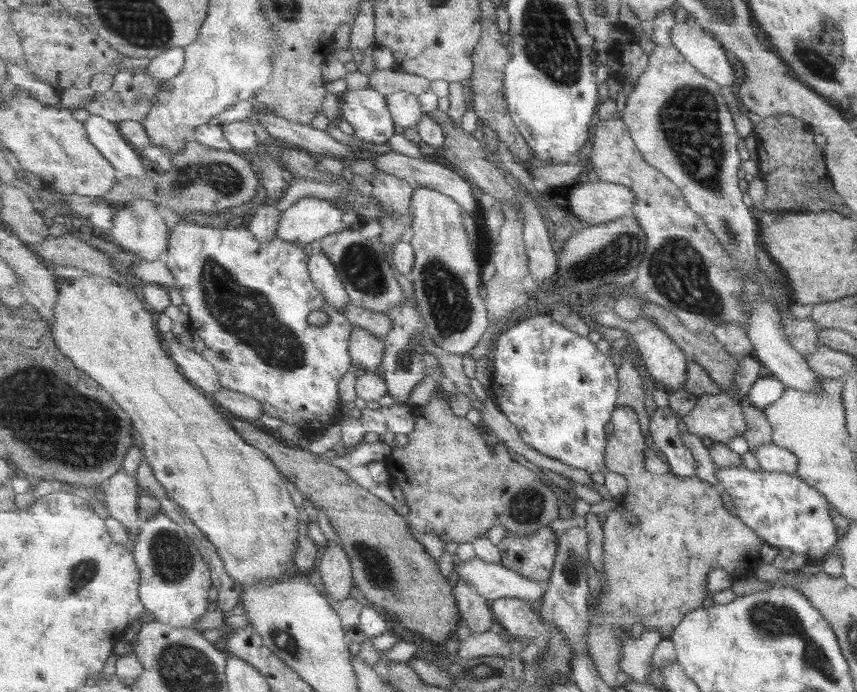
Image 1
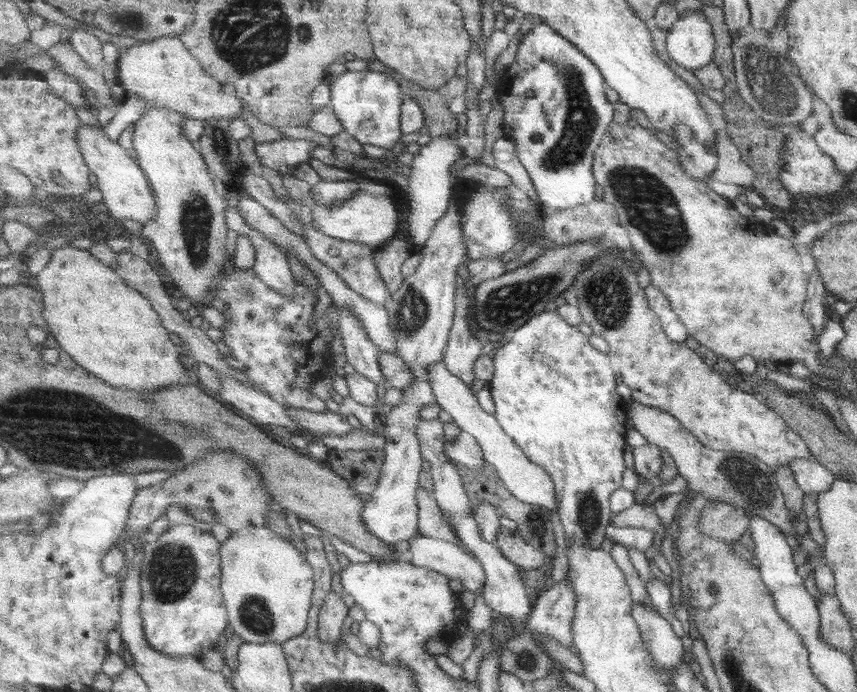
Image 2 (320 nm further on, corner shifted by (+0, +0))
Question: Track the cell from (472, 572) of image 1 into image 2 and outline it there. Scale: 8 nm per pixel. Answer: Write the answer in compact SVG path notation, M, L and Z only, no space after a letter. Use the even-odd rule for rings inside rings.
M421 535L410 539L413 564L425 566L461 582L465 590L482 593L486 585L483 565L461 544Z

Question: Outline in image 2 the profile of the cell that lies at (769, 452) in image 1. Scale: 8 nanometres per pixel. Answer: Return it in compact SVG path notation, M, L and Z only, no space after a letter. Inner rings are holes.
M795 458L788 466L794 483L803 494L819 494L831 486L834 476L814 459Z

